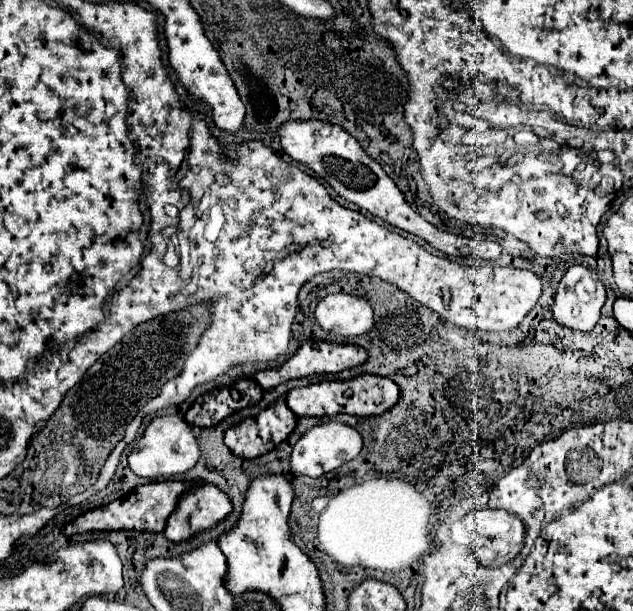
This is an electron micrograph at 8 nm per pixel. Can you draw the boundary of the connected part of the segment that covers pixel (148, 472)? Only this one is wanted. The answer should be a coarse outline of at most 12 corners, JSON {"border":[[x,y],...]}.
{"border":[[159,416],[127,456],[137,476],[169,478],[201,452],[181,416]]}

